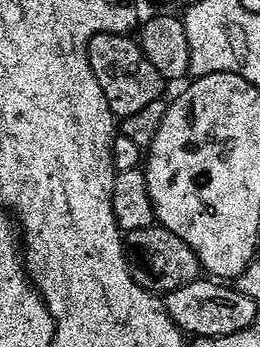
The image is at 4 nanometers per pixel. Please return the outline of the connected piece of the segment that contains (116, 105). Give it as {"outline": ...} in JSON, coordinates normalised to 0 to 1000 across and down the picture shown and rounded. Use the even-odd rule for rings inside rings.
{"outline":[[[373,95],[331,130],[331,167],[442,340],[465,343],[515,329],[519,320],[542,320],[565,297],[604,291],[627,277],[623,219],[562,167],[512,104],[481,95]]]}

